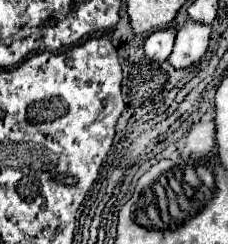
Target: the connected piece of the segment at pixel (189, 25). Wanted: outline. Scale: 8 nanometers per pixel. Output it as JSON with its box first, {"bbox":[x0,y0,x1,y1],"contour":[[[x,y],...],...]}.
{"bbox":[168,20,212,70],"contour":[[[188,20],[176,34],[174,50],[168,56],[168,62],[176,70],[182,70],[182,68],[196,64],[208,48],[210,30],[212,30],[212,26],[208,26],[208,24],[198,24],[198,22]]]}

